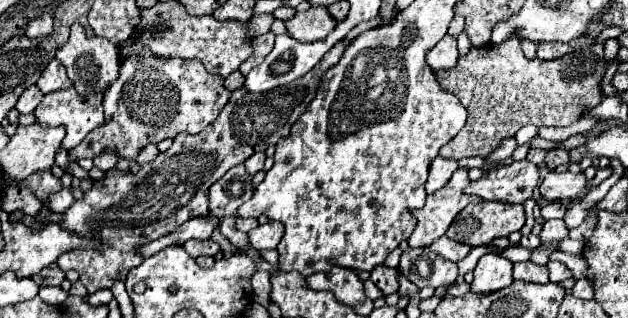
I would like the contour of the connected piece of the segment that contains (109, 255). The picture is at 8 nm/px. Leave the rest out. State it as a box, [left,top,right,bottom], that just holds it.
[56,39,350,293]

